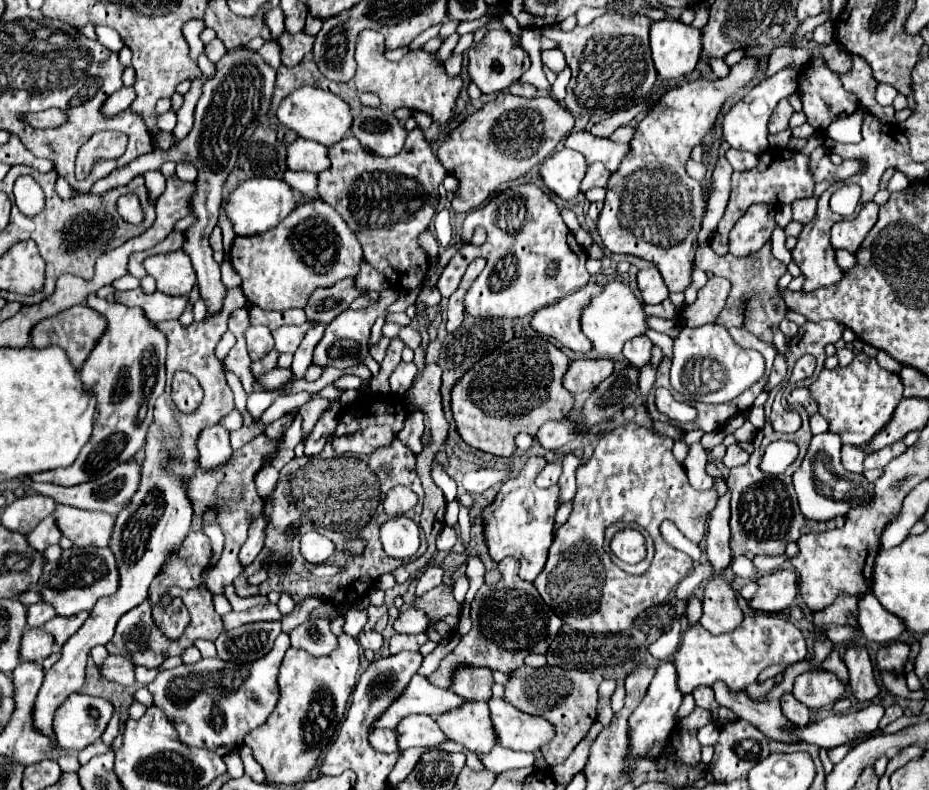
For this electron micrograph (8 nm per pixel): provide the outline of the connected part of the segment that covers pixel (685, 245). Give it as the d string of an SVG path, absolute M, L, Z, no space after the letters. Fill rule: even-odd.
M743 58L727 78L701 78L665 92L635 126L631 150L609 178L605 206L599 214L603 246L613 254L631 254L653 262L671 292L683 292L691 282L697 234L707 208L701 196L703 188L689 178L685 162L715 124L723 102L755 76L757 64L757 58Z

